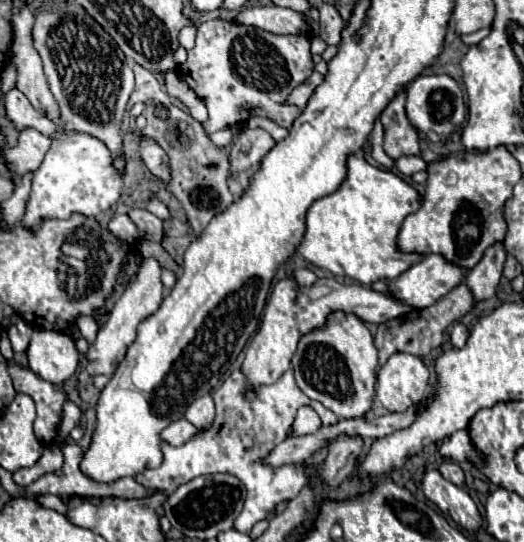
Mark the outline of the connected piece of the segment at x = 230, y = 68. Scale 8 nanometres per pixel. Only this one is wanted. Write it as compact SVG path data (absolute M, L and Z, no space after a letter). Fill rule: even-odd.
M221 18L199 24L195 48L189 50L187 62L179 64L179 76L209 110L209 120L203 124L205 132L211 134L227 126L243 126L251 118L251 112L291 128L303 110L289 104L287 96L313 72L309 46L311 40L305 34L277 36L247 26L233 26Z

